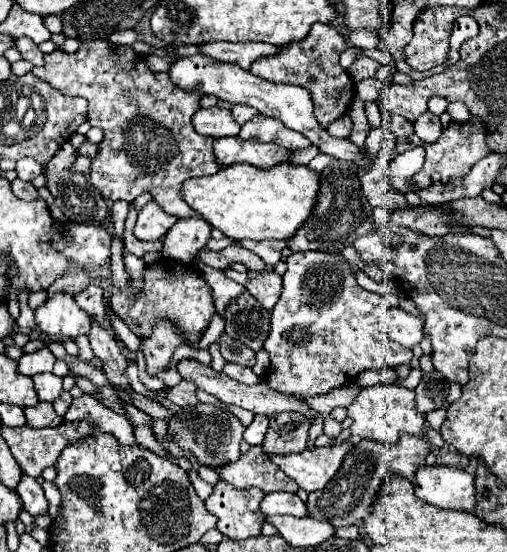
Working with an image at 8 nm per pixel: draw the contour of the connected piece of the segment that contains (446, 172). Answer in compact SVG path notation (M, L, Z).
M475 119L467 121L467 123L451 123L447 129L443 129L439 141L435 143L423 143L417 135L409 135L403 139L397 139L397 153L403 153L411 147L425 147L425 165L421 169L421 173L415 175L415 183L419 187L427 187L431 183L443 183L447 185L453 177L465 177L469 173L469 169L485 155L491 153L491 149L485 145L485 129L483 125L475 123Z

